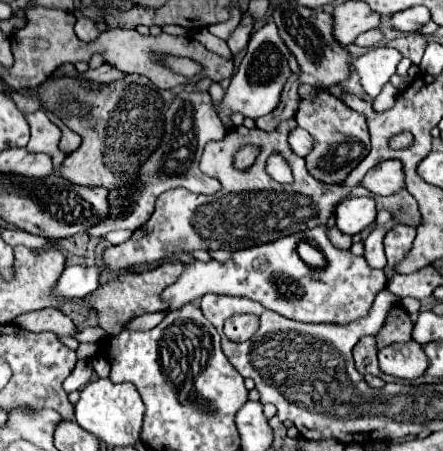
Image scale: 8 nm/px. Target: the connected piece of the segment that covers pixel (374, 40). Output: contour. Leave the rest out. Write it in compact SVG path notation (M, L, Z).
M374 28L374 30L368 30L368 32L360 34L360 38L356 38L356 44L358 44L358 46L368 46L368 48L370 48L370 46L382 42L382 40L384 40L382 30L380 30L380 28Z

